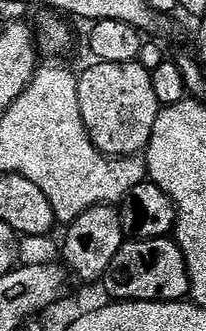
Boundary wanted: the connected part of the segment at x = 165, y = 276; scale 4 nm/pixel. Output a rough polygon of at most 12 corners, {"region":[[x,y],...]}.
{"region":[[175,239],[125,241],[102,281],[122,302],[183,301]]}

